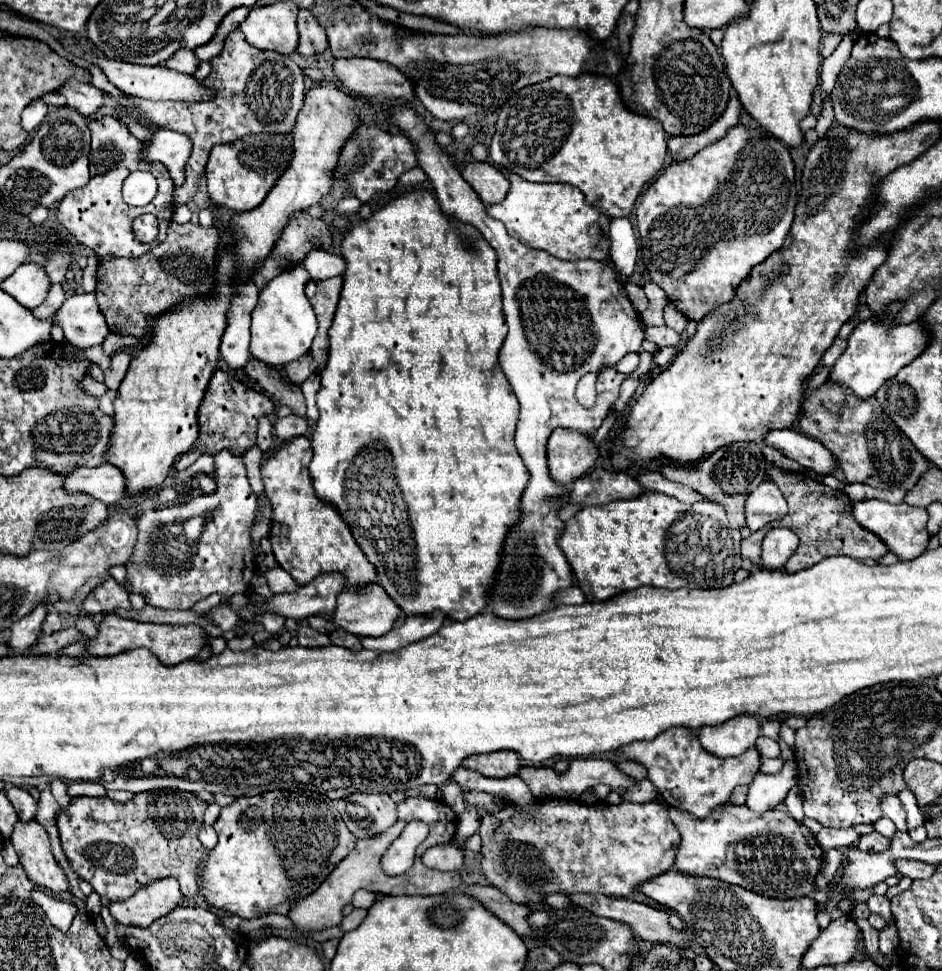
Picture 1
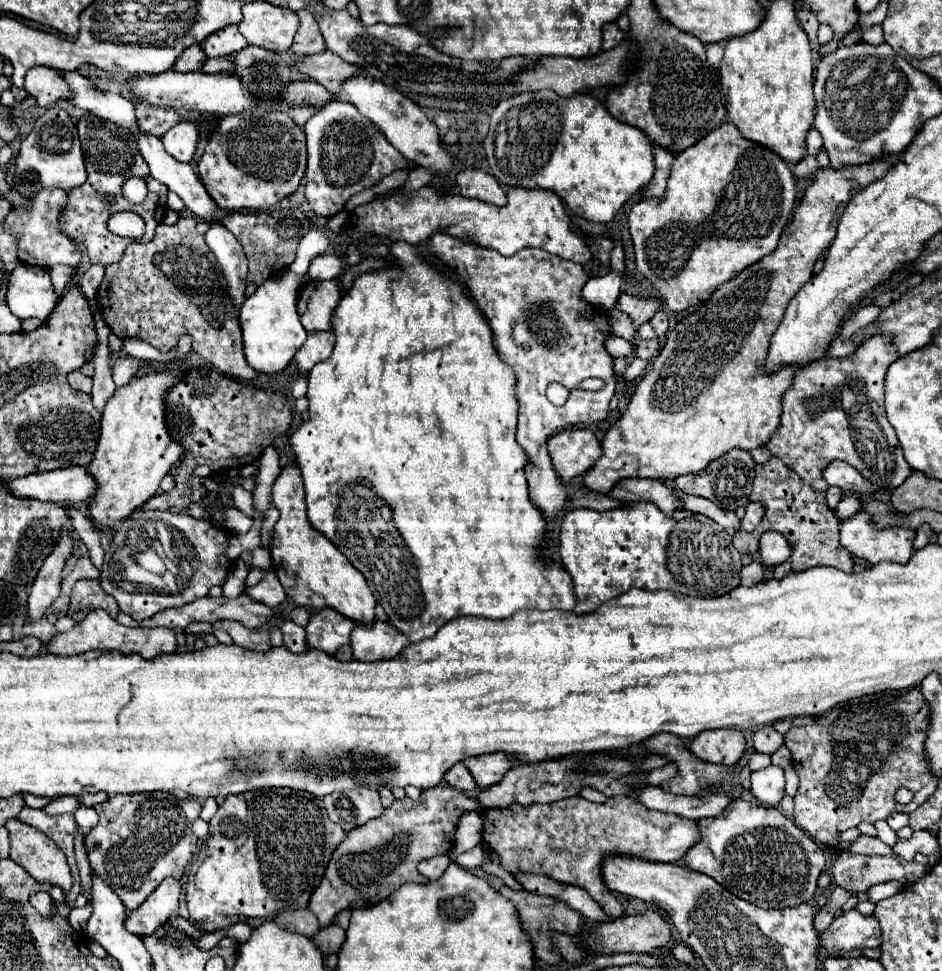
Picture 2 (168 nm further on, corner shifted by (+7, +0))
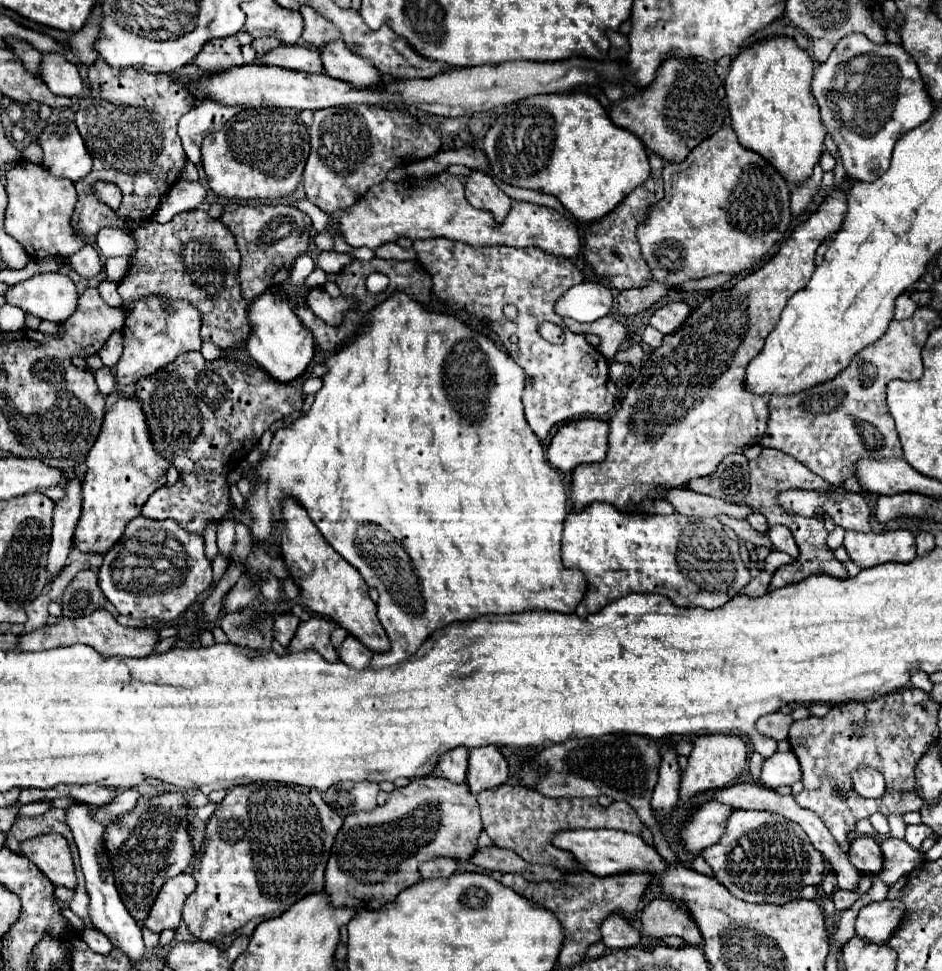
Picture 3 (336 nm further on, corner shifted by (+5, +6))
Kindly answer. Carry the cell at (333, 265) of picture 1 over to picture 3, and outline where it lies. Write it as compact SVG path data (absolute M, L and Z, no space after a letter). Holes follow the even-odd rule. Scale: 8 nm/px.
M321 251L319 253L319 257L317 257L317 265L325 271L325 273L329 273L329 275L335 275L335 273L339 273L345 265L349 265L353 259L351 259L351 255L347 255L347 253L337 253L337 251Z

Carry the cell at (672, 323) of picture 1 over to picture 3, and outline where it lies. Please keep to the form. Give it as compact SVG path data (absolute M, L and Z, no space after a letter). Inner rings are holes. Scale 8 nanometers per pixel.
M683 301L667 303L667 305L659 307L659 309L651 315L649 323L651 323L655 329L659 329L663 335L667 335L667 333L673 333L673 331L679 329L679 325L687 319L689 311L691 311L689 305L683 303Z

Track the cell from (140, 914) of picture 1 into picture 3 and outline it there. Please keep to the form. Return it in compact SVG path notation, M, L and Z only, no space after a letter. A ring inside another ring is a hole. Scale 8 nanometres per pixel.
M181 873L167 881L159 895L155 897L151 905L151 913L143 921L143 927L151 931L165 931L165 929L177 929L181 921L181 909L187 899L187 895L195 889L195 879L187 873Z

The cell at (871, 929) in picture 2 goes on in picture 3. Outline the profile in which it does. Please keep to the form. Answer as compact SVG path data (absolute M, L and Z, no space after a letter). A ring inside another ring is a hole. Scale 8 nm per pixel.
M879 901L859 909L855 921L855 933L871 943L885 943L897 929L903 917L905 905L901 901Z

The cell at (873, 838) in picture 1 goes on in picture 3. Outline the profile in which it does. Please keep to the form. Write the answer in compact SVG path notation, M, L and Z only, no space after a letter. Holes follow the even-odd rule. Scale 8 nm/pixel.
M857 837L849 847L849 861L861 873L879 873L883 869L883 851L875 837Z

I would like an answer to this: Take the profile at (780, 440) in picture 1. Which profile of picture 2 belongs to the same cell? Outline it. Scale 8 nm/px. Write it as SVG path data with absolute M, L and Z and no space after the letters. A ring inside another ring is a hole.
M833 461L823 471L823 479L827 479L829 485L837 485L843 491L851 491L855 495L871 495L877 491L877 485L867 481L855 467L851 467L845 461Z

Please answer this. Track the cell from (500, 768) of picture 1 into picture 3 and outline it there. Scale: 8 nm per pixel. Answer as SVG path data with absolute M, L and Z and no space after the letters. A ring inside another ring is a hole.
M479 747L469 749L469 771L467 785L471 793L479 793L485 789L495 789L503 785L509 777L509 765L501 755L499 747Z

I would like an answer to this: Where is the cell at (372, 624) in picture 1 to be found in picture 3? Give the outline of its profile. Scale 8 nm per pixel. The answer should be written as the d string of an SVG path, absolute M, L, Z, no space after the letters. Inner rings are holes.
M313 615L311 619L303 621L289 645L289 651L303 651L303 649L315 649L319 651L327 661L339 661L335 657L335 647L331 645L331 631L337 627L335 621L327 617Z

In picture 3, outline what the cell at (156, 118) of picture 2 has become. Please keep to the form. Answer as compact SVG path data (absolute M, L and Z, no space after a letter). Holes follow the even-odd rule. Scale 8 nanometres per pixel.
M101 59L89 65L87 79L89 79L89 91L83 99L79 99L79 111L75 113L75 123L85 141L89 155L93 157L93 169L81 181L81 185L89 191L79 191L79 183L75 183L79 199L75 205L71 225L75 231L81 231L85 237L95 241L97 233L103 227L121 227L123 219L133 219L139 223L141 219L151 219L157 213L163 195L167 193L167 189L171 189L171 185L177 183L179 171L185 163L183 161L185 153L177 135L177 123L189 109L195 107L195 95L171 75L153 75L139 69L111 69ZM99 179L113 181L121 187L123 201L121 201L119 211L109 209L97 197L93 197L91 185Z

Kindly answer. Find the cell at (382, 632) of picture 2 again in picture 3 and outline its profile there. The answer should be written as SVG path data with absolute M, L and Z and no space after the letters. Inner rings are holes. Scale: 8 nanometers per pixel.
M347 635L347 639L343 641L343 645L339 647L337 653L339 653L339 659L343 663L347 663L355 669L365 669L375 655L375 651L363 647L363 643L357 637L351 637L351 635Z

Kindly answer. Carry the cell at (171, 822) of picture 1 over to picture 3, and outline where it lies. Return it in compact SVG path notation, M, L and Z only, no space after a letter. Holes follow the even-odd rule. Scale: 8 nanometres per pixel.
M169 791L161 795L157 793L153 797L139 797L137 805L131 811L115 817L115 821L105 827L103 845L107 849L107 855L111 857L117 889L127 911L137 921L143 921L143 917L147 917L161 885L167 879L183 873L191 863L195 851L189 837L187 821L185 793Z

